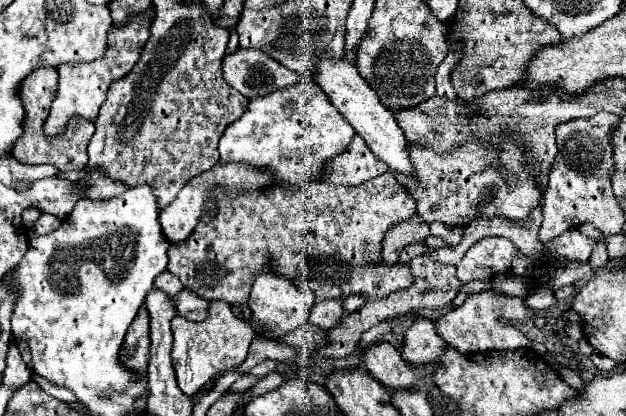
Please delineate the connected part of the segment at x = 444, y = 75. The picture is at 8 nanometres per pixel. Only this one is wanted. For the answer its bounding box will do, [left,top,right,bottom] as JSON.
[436,51,462,101]

